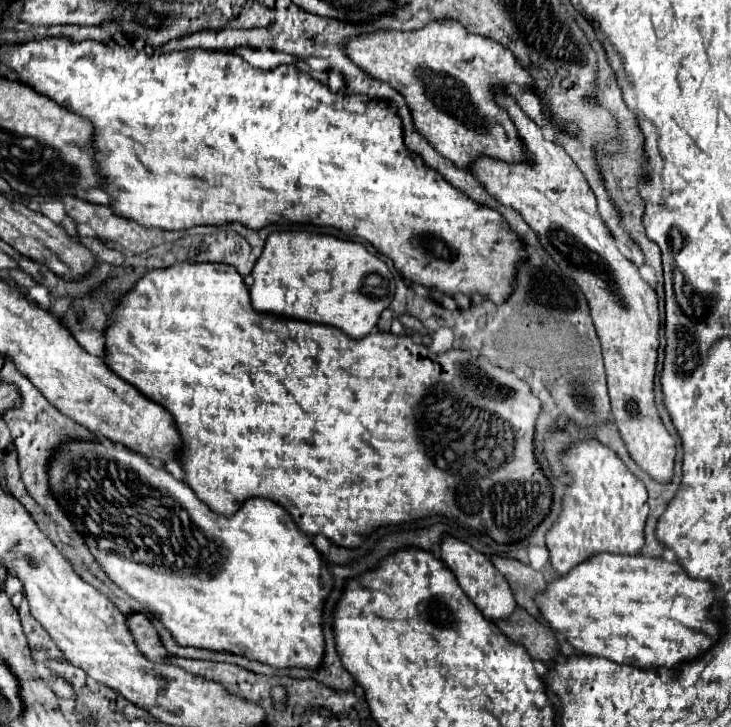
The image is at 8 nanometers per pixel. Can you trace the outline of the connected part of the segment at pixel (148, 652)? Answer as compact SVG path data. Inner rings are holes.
M140 612L128 614L126 622L130 626L130 632L134 634L134 642L136 642L138 650L142 650L142 654L146 658L150 658L150 662L160 662L168 654L158 638L156 628L144 614L140 614Z

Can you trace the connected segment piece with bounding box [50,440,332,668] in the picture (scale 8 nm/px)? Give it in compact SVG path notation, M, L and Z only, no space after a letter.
M100 440L66 442L66 446L62 446L62 450L58 450L58 454L54 454L54 458L50 458L50 490L52 490L52 496L56 498L56 502L66 510L68 520L74 524L76 532L78 532L82 538L86 538L86 546L88 546L90 554L92 554L94 560L100 564L100 568L108 574L110 582L114 582L118 588L122 588L128 596L132 596L136 602L140 602L146 610L150 610L152 614L156 614L156 618L172 632L172 638L174 638L180 646L196 646L196 648L210 648L210 650L228 650L228 652L234 652L234 654L242 654L242 656L248 656L248 658L256 658L256 660L260 660L260 662L264 662L264 664L270 664L270 666L274 666L274 668L292 668L292 666L298 666L298 668L302 668L302 666L304 666L304 668L316 668L316 666L322 662L322 654L324 654L324 636L322 636L322 626L320 626L320 610L322 610L324 598L328 596L328 592L330 592L330 588L332 588L332 576L330 576L330 572L324 568L324 562L322 562L322 558L320 558L320 552L312 546L312 542L308 540L308 536L304 536L304 534L298 530L298 526L294 524L294 520L290 518L290 514L286 514L286 510L282 510L282 506L278 506L278 504L274 504L274 502L266 502L266 498L250 498L250 500L246 500L246 502L242 504L242 508L240 508L236 514L232 514L232 516L216 514L216 512L212 512L202 500L196 498L196 494L190 490L190 486L188 486L186 482L176 480L176 478L174 478L170 472L166 472L162 466L154 466L150 460L146 460L146 456L142 456L142 454L138 454L138 452L126 448L126 446L118 448L118 444L114 444L114 442L110 442L110 440L106 440L106 442L100 442Z

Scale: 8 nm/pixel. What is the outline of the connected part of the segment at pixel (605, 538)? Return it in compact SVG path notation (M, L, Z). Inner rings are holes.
M598 438L570 442L560 462L572 480L566 486L560 516L546 532L546 546L554 570L566 574L572 566L598 552L638 554L644 546L644 524L648 516L646 486Z

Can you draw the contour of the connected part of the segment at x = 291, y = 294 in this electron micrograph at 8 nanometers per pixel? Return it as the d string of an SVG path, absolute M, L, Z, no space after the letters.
M272 232L252 276L254 310L336 326L350 338L370 334L394 296L394 278L386 262L370 254L364 244L318 232Z

